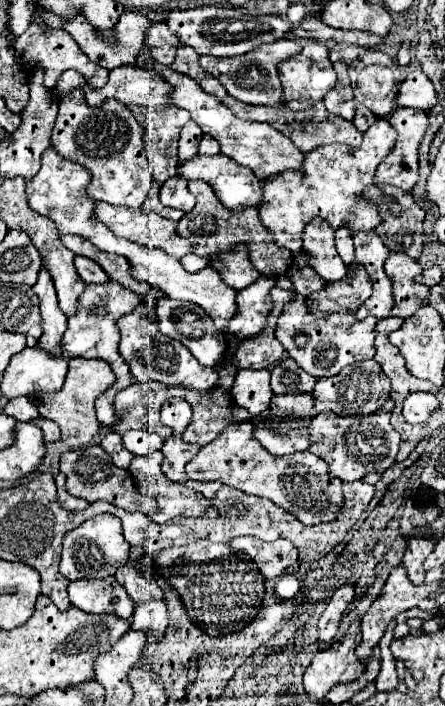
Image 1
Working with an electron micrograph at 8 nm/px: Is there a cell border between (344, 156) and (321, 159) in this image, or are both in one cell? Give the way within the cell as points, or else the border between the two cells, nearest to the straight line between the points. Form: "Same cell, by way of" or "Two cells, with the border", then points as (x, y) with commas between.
Same cell, by way of (332, 172)

